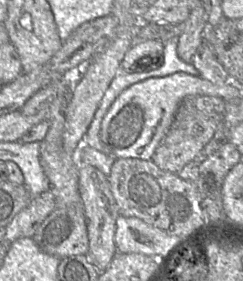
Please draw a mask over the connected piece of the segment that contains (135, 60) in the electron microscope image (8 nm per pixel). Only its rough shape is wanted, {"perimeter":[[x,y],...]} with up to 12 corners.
{"perimeter":[[135,42],[121,71],[145,72],[163,63],[164,43]]}

